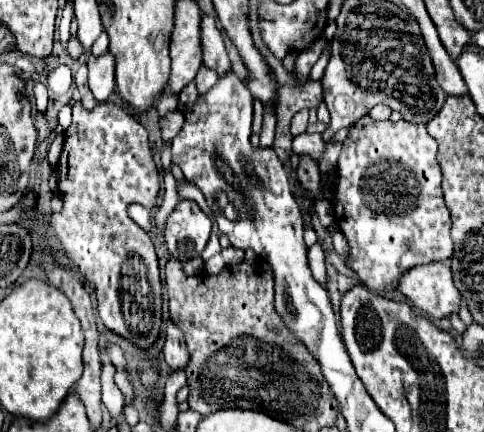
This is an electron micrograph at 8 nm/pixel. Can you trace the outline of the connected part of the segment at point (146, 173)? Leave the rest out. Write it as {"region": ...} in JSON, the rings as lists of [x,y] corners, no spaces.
{"region":[[[80,102],[72,108],[72,124],[64,132],[64,148],[60,156],[60,198],[64,200],[64,210],[50,216],[54,234],[60,238],[66,256],[78,266],[80,274],[92,278],[96,284],[98,296],[98,314],[104,326],[132,342],[134,346],[148,350],[160,336],[162,326],[162,284],[158,276],[158,258],[150,236],[128,216],[130,204],[140,204],[148,210],[156,206],[160,192],[160,178],[156,164],[152,160],[148,132],[146,128],[130,116],[122,106],[104,102],[98,104],[92,112],[84,110]]]}

